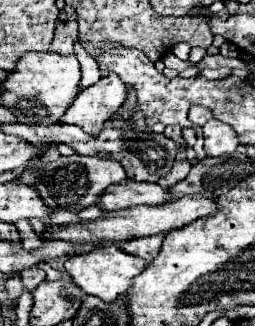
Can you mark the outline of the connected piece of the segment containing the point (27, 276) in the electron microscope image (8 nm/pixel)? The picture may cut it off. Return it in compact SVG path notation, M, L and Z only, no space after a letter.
M34 266L34 268L30 268L30 270L22 270L22 274L20 274L20 278L22 278L22 284L24 284L24 288L28 288L30 292L46 278L46 274L44 274L44 270L42 268L38 268L38 266Z

